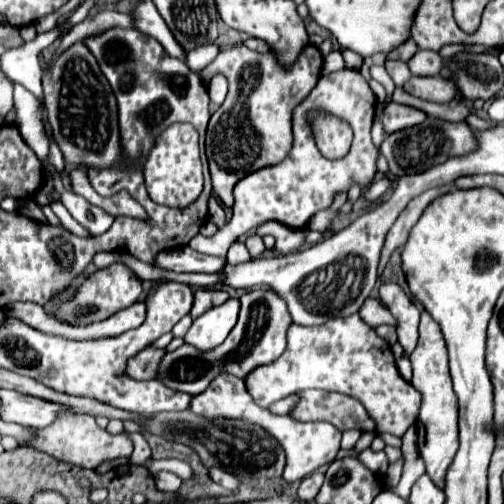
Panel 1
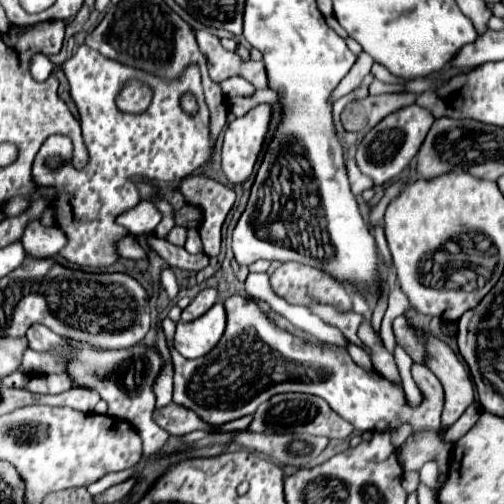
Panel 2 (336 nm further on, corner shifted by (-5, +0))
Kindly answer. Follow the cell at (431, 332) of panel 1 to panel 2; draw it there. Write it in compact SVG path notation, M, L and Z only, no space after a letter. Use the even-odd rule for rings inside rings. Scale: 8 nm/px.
M428 333L426 351L430 353L430 357L426 357L426 367L432 369L432 373L440 379L444 387L442 423L452 425L466 411L466 407L474 403L474 387L470 381L470 373L446 343Z

